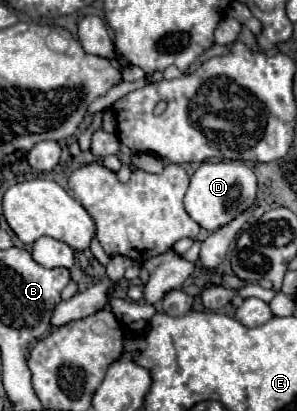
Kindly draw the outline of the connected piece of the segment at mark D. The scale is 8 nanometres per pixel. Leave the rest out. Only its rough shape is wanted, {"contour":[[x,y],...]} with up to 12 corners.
{"contour":[[241,160],[203,162],[185,194],[205,230],[255,204],[257,178]]}

